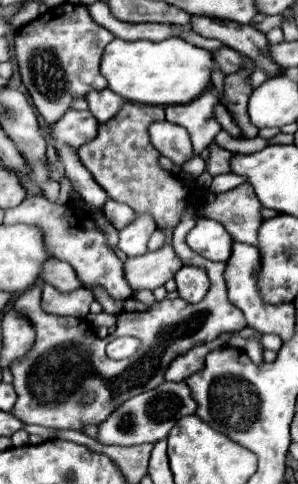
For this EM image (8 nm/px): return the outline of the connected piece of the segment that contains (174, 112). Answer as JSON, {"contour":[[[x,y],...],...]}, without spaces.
{"contour":[[[204,92],[188,104],[166,106],[166,120],[184,126],[192,138],[194,148],[206,148],[222,130],[212,116],[212,108],[216,102],[218,98],[212,92]]]}

